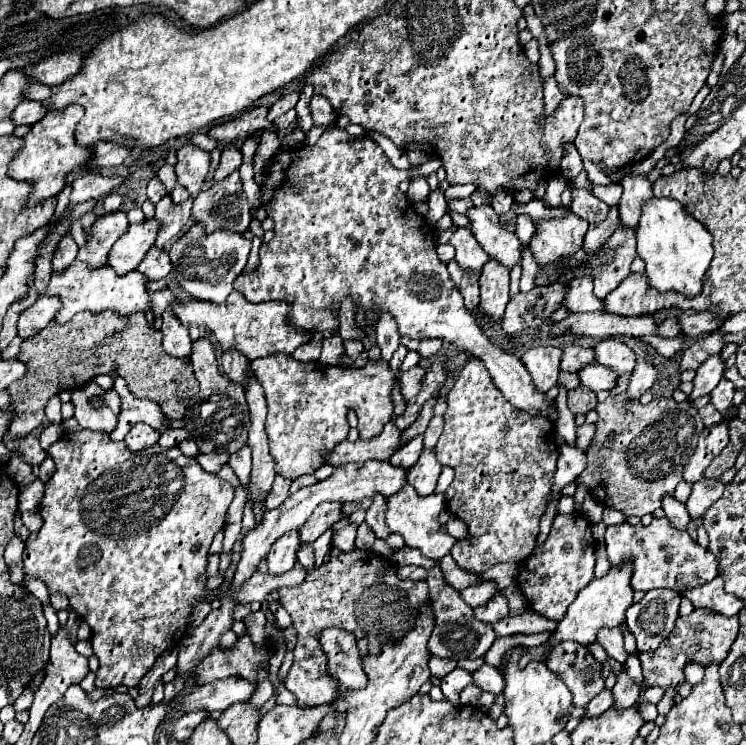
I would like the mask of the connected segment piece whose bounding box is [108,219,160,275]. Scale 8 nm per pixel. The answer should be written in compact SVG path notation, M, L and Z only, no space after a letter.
M150 219L138 225L128 225L126 233L114 243L110 251L108 265L116 271L122 271L122 275L134 271L148 249L156 243L156 235L160 231L160 221Z

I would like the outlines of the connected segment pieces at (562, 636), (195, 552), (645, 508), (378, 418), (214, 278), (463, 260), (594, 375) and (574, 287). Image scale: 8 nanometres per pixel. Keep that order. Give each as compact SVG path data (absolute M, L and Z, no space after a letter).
M626 559L622 565L618 567L610 567L610 571L602 577L594 577L574 599L574 603L568 607L568 613L564 615L564 619L558 623L556 633L550 637L550 643L540 645L540 647L530 647L524 651L520 663L522 667L526 667L526 663L530 659L542 659L546 661L546 649L558 645L560 641L576 641L582 645L588 645L592 641L596 641L596 633L602 627L616 627L624 621L624 611L632 605L632 597L634 597L634 589L630 585L632 579L632 561Z
M78 431L78 433L64 433L56 443L50 445L48 449L48 455L52 457L52 461L56 463L56 471L52 475L52 479L46 483L46 489L44 489L44 499L42 499L42 505L40 505L40 515L44 519L44 525L42 529L38 531L38 539L32 541L30 545L26 545L24 549L24 571L26 575L32 575L32 577L38 577L46 583L48 591L50 593L66 593L70 597L70 605L74 607L74 611L90 625L92 629L92 637L90 637L90 643L92 643L92 649L94 649L94 655L98 657L100 661L100 669L96 671L96 687L116 687L116 685L126 685L126 687L136 687L140 683L140 679L152 669L152 665L156 663L156 659L160 657L160 653L168 651L168 649L174 649L180 645L180 641L184 639L186 631L188 631L188 617L192 613L192 609L204 601L214 601L214 599L222 599L222 597L230 597L232 601L236 601L238 605L250 605L250 603L264 603L266 597L272 593L272 591L278 591L282 587L294 587L294 585L300 585L304 579L306 579L306 569L296 563L292 571L284 573L284 575L270 575L270 573L258 573L256 571L254 575L249 579L249 583L246 583L242 589L216 589L216 591L206 591L206 581L208 581L208 549L212 545L212 539L214 535L224 527L224 521L226 521L226 513L228 513L228 507L234 499L234 487L220 479L218 475L210 475L206 471L202 471L202 465L196 461L196 459L190 459L186 455L182 455L182 451L178 447L172 447L172 449L166 449L166 447L160 447L160 445L154 445L154 447L148 447L144 451L128 451L124 441L110 441L106 433L102 431Z
M626 393L608 397L596 405L598 423L596 437L586 451L588 467L576 479L586 485L590 495L602 505L614 507L624 515L644 517L660 507L662 495L672 495L674 487L682 481L684 463L690 461L698 435L704 423L690 401L676 403L674 399L654 399L642 405L638 399L630 399Z
M270 355L264 359L254 359L252 369L258 381L264 387L268 401L268 417L266 417L266 433L270 441L270 453L276 459L276 473L294 481L300 475L314 473L322 465L322 447L334 447L344 441L348 435L348 409L354 409L358 415L359 437L368 440L375 437L383 426L392 419L392 399L390 391L394 385L394 373L384 359L366 361L362 367L330 367L322 363L302 363L292 355Z
M194 223L170 249L170 259L174 265L176 279L184 291L188 291L192 297L200 301L212 301L212 303L224 303L224 299L232 293L236 277L242 273L248 253L250 253L252 241L244 239L240 233L232 231L214 231L210 235L204 235L202 223Z
M456 227L450 241L450 245L454 245L456 249L456 261L464 267L464 269L472 269L472 271L482 271L482 263L486 263L488 255L482 251L480 243L474 239L472 231L466 227Z
M590 363L578 371L578 379L584 387L592 389L594 393L598 391L612 391L618 383L618 375L614 369L604 367L600 363Z
M586 277L574 279L568 285L568 293L562 299L562 307L568 313L582 313L582 311L600 311L602 301L594 297L592 293L592 283Z

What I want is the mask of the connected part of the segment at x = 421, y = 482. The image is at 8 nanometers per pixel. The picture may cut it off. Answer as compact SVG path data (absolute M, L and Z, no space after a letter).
M422 449L420 459L414 467L408 469L408 483L416 489L418 495L432 495L442 473L442 465L436 459L436 449Z

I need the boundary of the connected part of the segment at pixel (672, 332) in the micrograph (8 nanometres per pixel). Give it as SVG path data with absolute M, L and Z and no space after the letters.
M676 317L664 319L664 323L660 325L660 337L676 337L678 333L682 333L682 327L680 327L678 319Z

